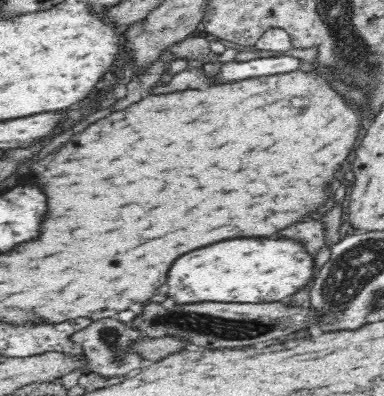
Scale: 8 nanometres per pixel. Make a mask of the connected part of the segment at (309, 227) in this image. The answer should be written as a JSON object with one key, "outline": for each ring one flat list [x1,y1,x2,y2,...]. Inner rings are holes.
{"outline":[[312,220,312,222,302,222,302,224,294,224,288,226,284,230,280,230,276,234,278,238,292,238,298,240,299,244,303,246,305,252,313,259,319,251,325,246,325,231,324,226,320,220]]}

